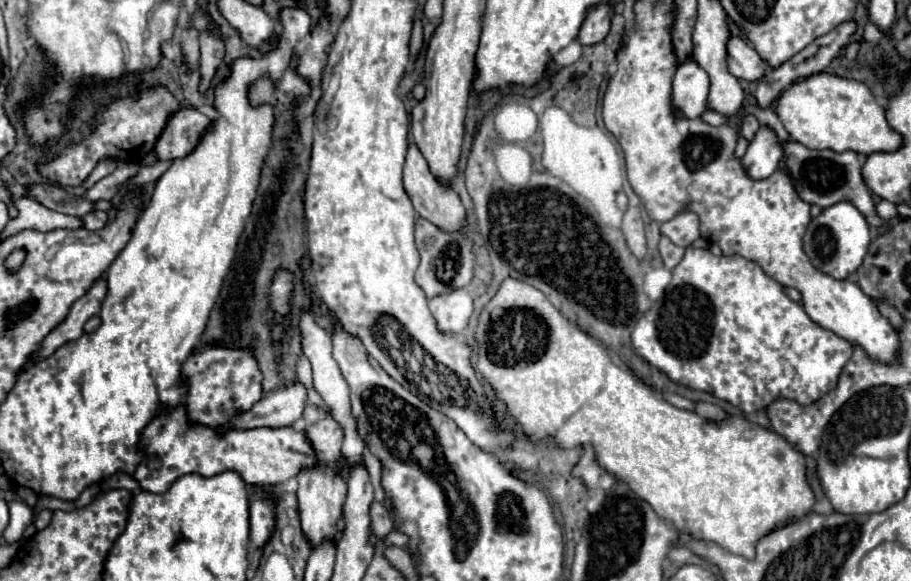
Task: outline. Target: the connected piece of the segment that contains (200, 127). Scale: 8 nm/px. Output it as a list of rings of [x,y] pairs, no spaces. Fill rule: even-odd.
[[[195,108],[177,110],[169,118],[167,126],[163,128],[155,144],[155,152],[159,160],[175,160],[191,154],[209,126],[211,126],[211,118],[207,118],[199,110]]]

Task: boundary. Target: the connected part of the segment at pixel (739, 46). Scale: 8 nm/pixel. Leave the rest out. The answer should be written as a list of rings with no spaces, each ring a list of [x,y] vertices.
[[[731,38],[727,44],[729,50],[729,72],[739,78],[739,80],[747,80],[747,82],[757,82],[763,78],[767,64],[761,60],[761,56],[753,50],[753,46],[749,46],[743,38]]]

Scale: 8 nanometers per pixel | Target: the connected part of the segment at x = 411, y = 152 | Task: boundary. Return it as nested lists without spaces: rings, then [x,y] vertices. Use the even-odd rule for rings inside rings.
[[[411,144],[409,150],[407,150],[407,160],[405,160],[405,170],[403,170],[403,184],[405,184],[405,190],[411,198],[417,214],[421,218],[429,220],[431,224],[435,224],[441,232],[455,232],[455,230],[467,228],[467,212],[465,212],[465,206],[459,200],[459,194],[429,170],[427,160],[423,158],[423,154],[419,152],[419,148],[415,144]]]

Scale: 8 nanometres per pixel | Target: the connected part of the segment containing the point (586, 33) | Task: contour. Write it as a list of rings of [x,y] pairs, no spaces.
[[[609,2],[591,6],[579,30],[579,42],[585,46],[601,42],[609,34],[609,22],[611,22],[611,4]]]

